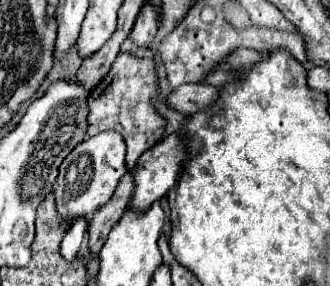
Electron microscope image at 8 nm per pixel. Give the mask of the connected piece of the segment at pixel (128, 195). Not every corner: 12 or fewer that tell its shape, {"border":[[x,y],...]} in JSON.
{"border":[[132,172],[90,220],[90,250],[98,254],[132,200]]}

